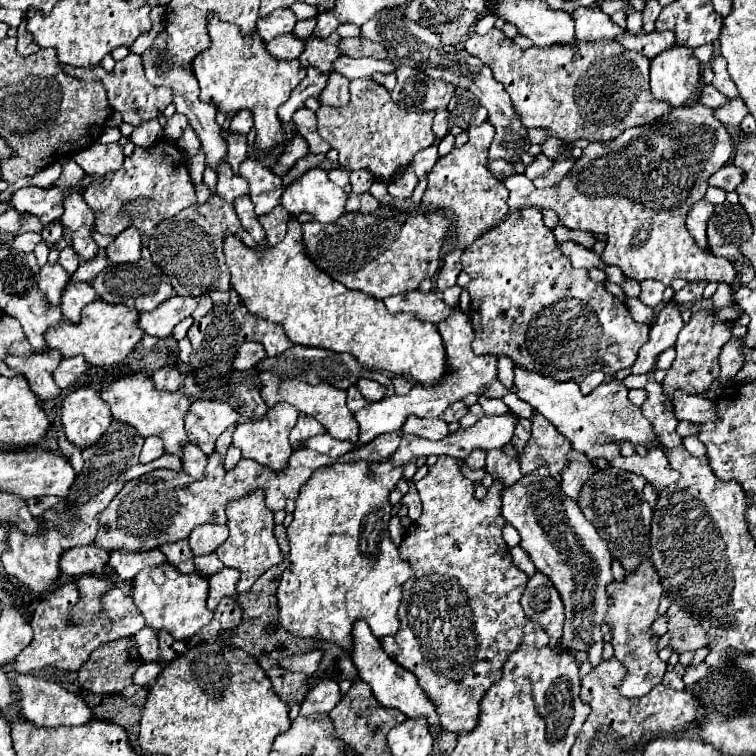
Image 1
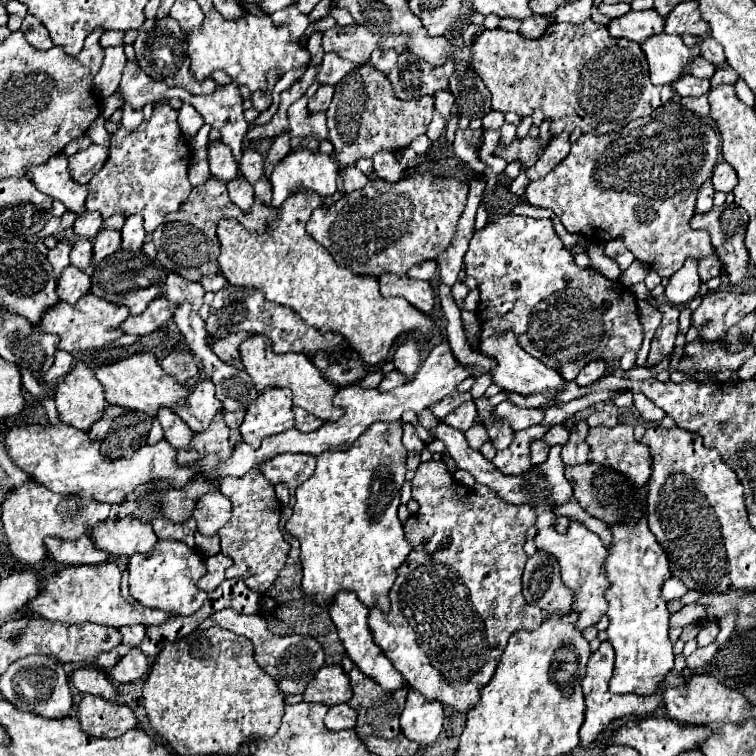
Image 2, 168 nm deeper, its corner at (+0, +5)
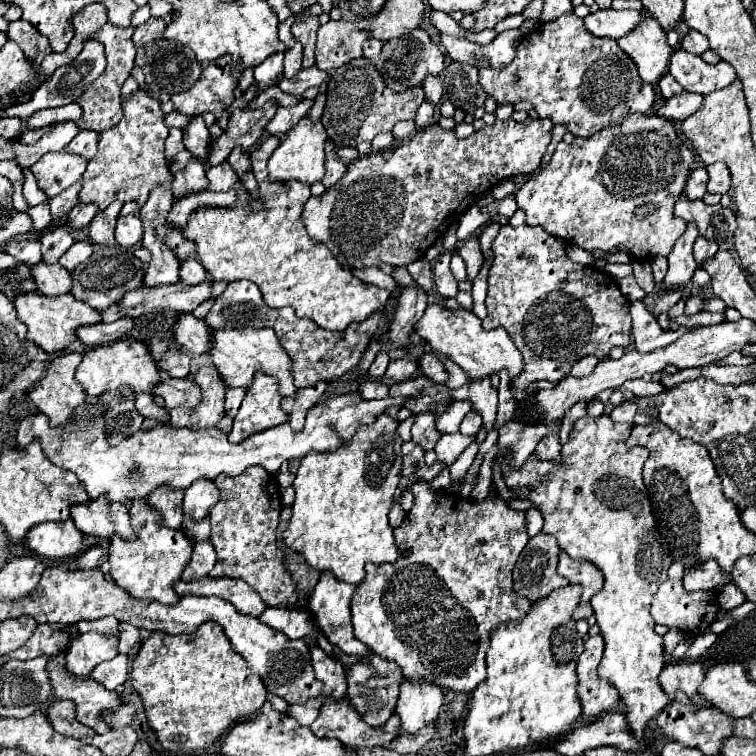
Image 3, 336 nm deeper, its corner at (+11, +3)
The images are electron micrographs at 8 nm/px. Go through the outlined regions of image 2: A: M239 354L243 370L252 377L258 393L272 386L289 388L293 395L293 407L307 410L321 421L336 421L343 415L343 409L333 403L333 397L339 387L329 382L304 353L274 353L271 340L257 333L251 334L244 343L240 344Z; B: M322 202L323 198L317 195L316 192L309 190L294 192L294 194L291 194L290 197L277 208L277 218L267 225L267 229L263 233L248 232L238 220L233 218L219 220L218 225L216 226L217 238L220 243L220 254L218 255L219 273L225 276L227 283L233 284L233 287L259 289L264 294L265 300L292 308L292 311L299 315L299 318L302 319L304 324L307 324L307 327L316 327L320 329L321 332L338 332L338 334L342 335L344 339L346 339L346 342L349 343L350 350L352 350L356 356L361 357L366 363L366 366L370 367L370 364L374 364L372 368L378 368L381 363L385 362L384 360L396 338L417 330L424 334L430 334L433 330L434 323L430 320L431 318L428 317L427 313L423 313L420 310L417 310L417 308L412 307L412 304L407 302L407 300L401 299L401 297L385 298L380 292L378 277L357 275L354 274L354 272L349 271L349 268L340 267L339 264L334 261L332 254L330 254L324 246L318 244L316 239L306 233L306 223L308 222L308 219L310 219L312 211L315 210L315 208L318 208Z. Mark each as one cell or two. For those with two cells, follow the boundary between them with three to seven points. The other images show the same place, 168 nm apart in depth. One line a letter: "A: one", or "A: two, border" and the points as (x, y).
A: one
B: one

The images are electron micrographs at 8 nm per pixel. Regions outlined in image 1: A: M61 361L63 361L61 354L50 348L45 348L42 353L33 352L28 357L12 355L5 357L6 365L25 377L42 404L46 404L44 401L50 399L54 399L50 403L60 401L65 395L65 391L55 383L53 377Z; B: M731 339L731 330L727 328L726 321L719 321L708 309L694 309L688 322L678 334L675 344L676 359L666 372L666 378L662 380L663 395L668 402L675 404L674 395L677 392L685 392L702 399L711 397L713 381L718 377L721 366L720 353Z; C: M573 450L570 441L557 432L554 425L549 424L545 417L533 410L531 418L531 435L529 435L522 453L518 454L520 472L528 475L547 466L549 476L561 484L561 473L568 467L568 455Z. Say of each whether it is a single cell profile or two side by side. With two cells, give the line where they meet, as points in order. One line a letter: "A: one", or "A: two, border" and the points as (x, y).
A: one
B: one
C: one

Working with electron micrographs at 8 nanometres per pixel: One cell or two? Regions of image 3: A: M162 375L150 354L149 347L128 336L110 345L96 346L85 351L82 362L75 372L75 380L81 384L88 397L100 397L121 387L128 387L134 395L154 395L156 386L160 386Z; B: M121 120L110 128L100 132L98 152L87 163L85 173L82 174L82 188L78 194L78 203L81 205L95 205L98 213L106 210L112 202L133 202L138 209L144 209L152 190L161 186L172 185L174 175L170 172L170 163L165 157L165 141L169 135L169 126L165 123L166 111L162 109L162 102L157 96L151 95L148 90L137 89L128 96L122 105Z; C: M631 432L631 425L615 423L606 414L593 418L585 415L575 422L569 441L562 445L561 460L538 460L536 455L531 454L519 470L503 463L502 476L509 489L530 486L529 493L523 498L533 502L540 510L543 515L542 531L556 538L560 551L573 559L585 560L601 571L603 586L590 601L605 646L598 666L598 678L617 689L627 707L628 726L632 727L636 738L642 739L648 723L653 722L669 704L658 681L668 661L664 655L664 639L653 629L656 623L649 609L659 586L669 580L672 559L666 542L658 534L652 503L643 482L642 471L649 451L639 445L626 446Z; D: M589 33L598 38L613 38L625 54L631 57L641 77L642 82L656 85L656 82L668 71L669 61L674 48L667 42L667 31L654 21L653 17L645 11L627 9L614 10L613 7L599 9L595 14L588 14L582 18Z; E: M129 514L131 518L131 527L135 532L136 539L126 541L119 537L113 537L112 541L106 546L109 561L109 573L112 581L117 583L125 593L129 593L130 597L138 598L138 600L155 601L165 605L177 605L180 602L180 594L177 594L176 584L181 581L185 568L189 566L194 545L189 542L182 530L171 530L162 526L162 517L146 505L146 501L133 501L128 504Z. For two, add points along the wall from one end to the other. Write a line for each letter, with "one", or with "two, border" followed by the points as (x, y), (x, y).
A: one
B: one
C: one
D: two, border (646, 12), (640, 24), (617, 41)
E: one

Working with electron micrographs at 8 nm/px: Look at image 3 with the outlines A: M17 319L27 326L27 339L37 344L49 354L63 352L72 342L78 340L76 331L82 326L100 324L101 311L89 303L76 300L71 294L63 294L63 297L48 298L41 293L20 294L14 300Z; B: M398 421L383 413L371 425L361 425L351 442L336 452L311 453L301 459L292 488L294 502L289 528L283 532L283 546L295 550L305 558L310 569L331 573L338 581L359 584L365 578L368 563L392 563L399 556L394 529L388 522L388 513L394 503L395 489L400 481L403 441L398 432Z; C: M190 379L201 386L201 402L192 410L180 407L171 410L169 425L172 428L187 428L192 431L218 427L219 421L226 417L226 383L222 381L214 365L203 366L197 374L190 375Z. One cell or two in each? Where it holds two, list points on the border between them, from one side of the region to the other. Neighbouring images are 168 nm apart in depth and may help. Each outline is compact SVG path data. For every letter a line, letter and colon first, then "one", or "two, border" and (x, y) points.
A: one
B: one
C: one

